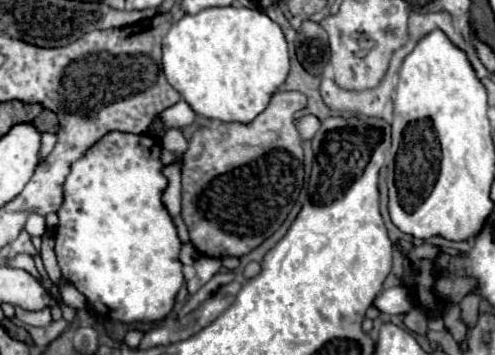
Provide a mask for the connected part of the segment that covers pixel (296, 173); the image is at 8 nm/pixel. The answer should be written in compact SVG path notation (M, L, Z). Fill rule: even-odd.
M277 91L263 113L251 123L223 123L217 129L201 127L189 139L183 155L181 217L189 229L191 245L205 257L243 257L271 237L293 209L303 187L301 137L293 127L295 113L307 103L299 91Z

